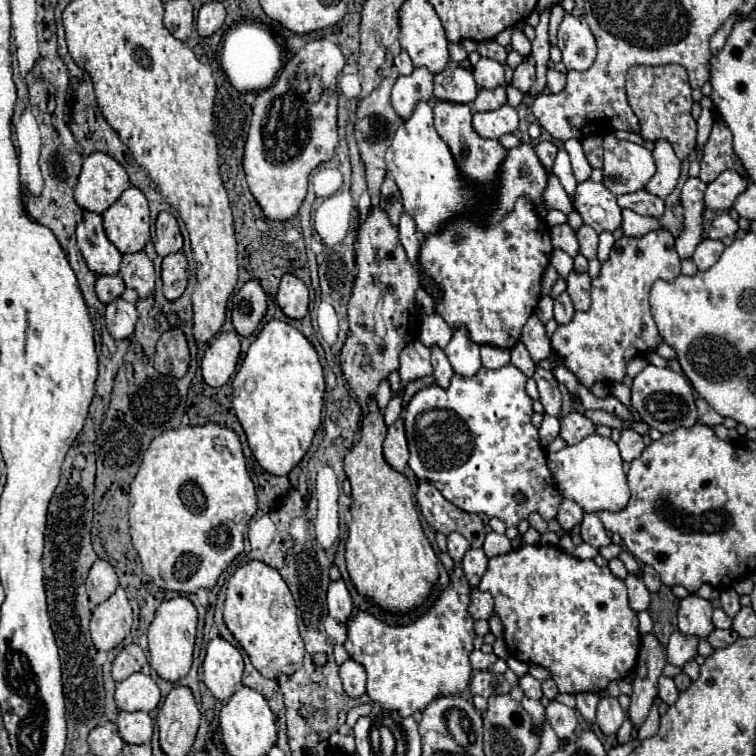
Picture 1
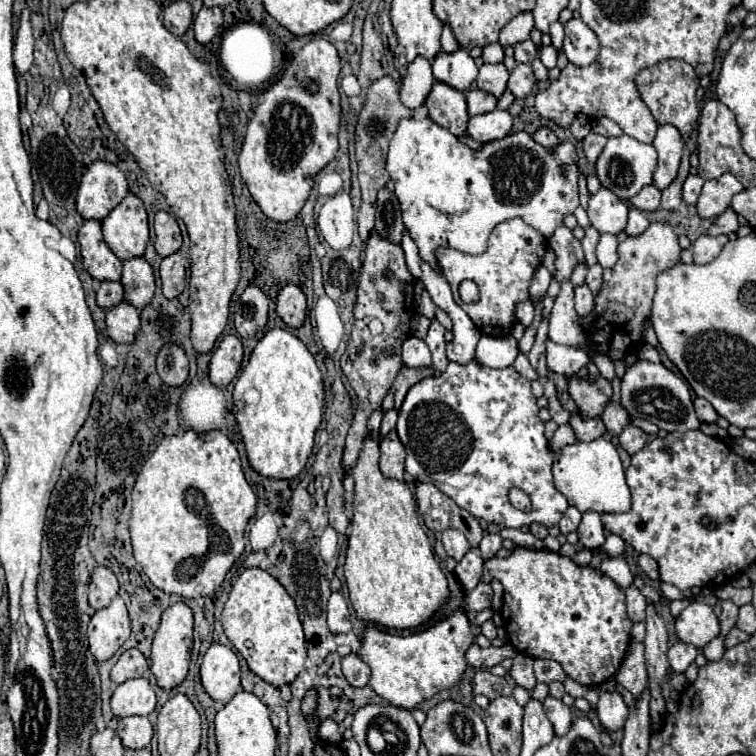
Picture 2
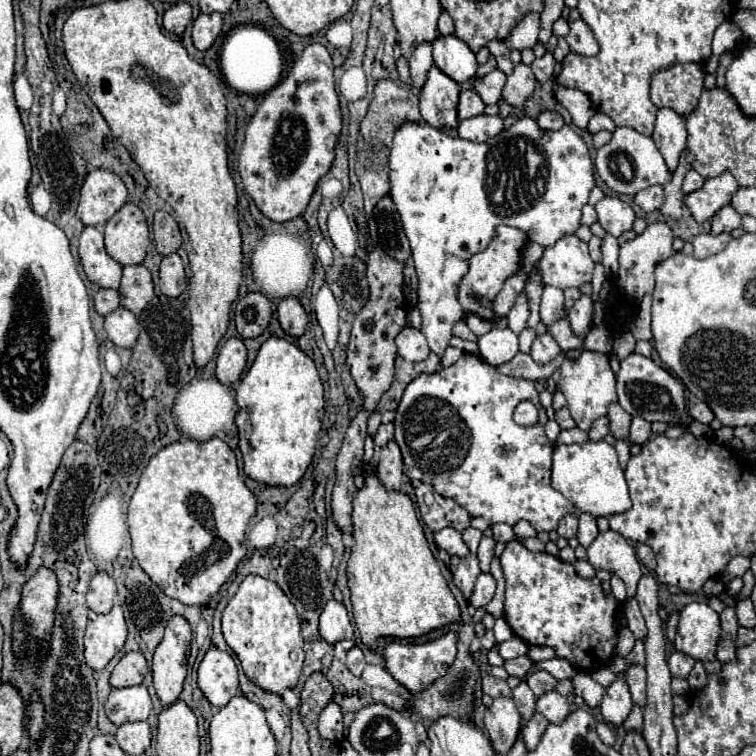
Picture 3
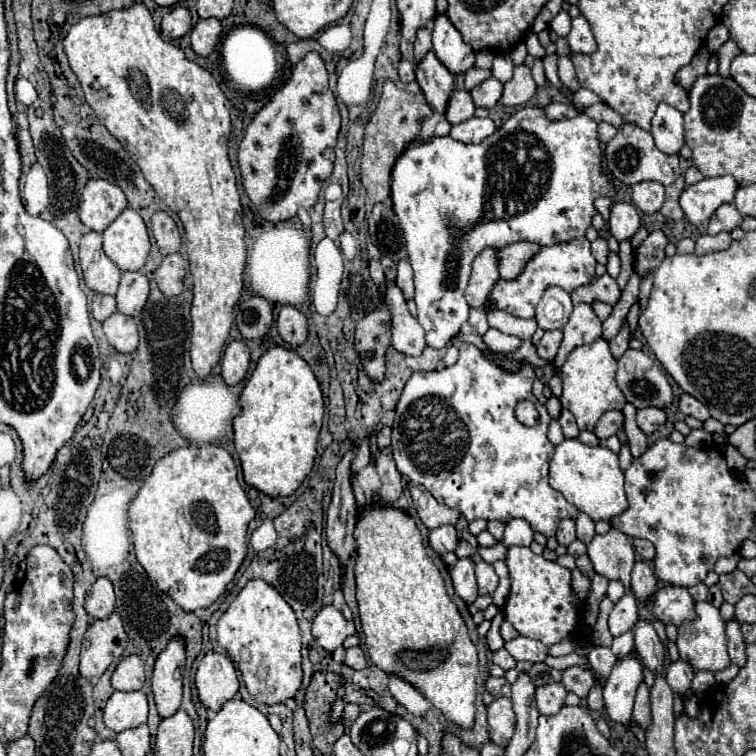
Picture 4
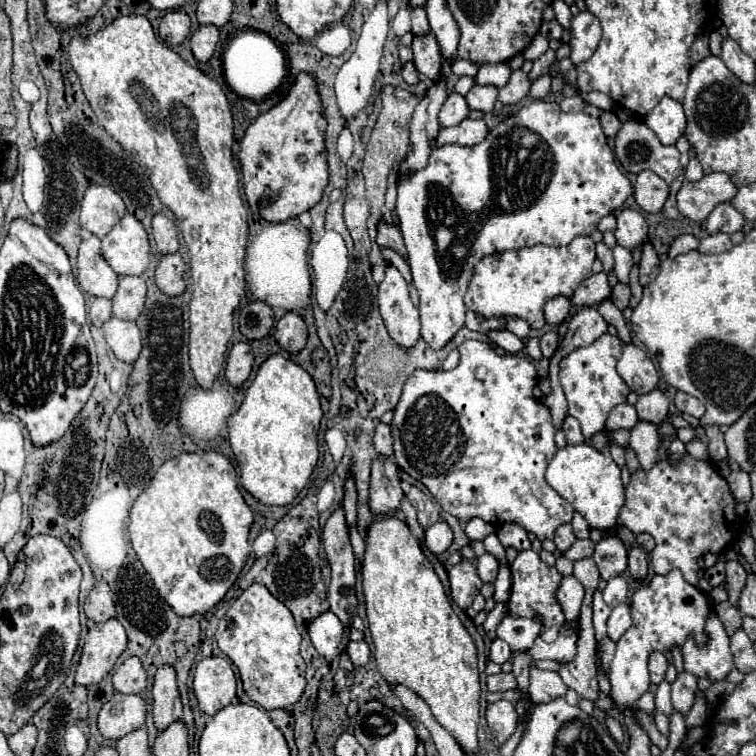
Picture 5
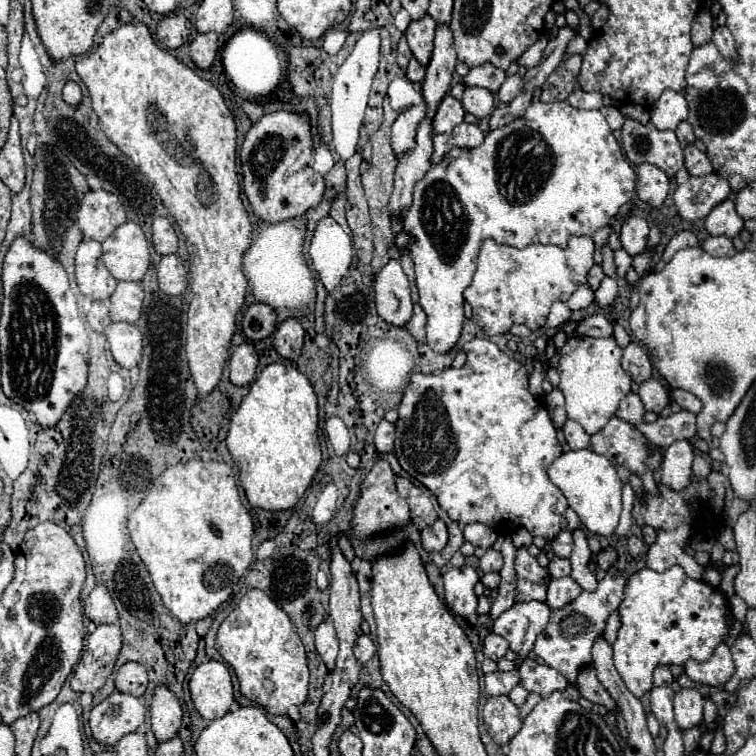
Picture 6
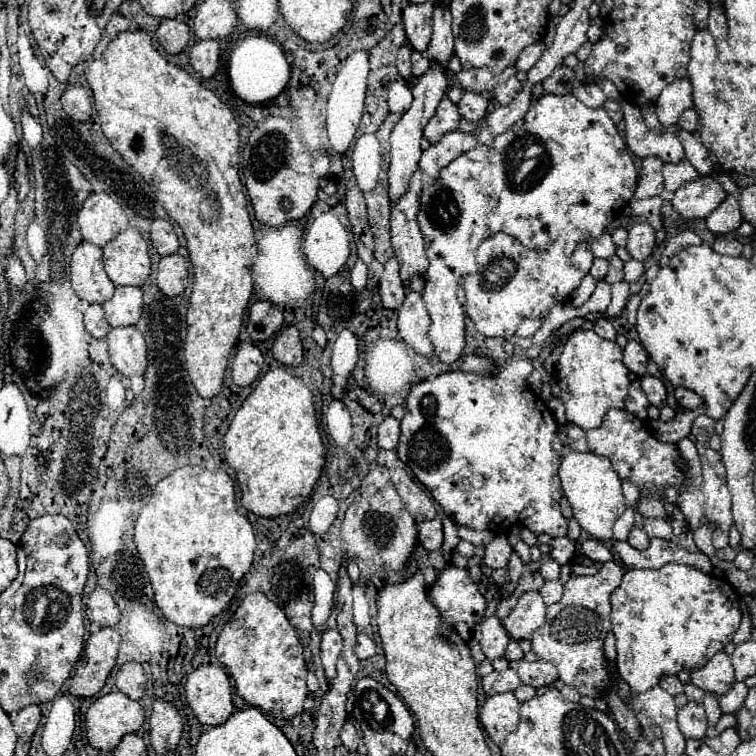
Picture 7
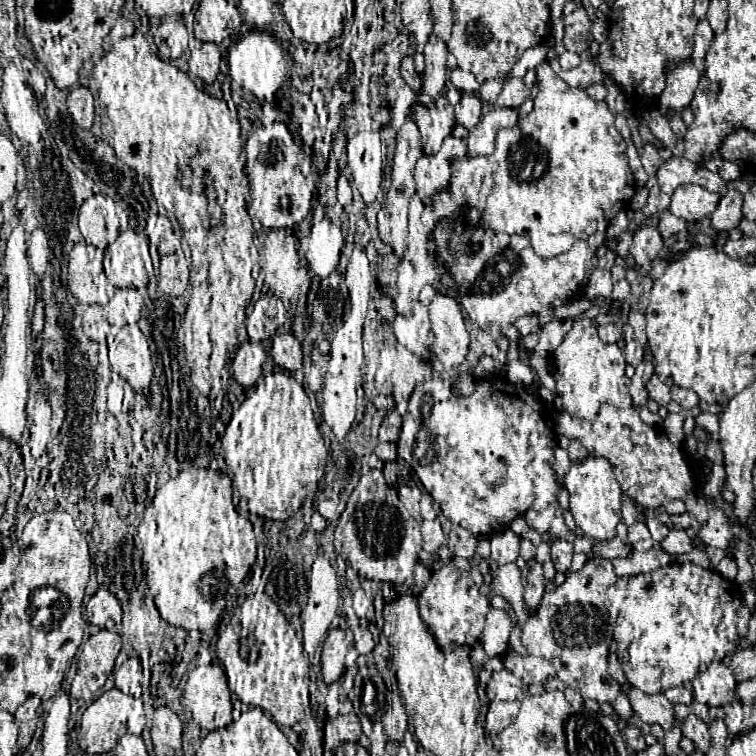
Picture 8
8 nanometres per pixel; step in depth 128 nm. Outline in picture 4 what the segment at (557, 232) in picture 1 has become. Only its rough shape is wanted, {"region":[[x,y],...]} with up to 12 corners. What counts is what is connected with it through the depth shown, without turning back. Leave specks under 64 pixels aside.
{"region":[[590,242],[542,246],[514,280],[494,282],[482,310],[534,318],[548,286],[596,278]]}

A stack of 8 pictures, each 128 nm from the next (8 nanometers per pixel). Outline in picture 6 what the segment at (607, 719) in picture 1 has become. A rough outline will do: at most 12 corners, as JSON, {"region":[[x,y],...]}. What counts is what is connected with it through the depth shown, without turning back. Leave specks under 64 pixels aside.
{"region":[[682,566],[634,572],[614,666],[636,698],[656,666],[706,662],[728,598]]}

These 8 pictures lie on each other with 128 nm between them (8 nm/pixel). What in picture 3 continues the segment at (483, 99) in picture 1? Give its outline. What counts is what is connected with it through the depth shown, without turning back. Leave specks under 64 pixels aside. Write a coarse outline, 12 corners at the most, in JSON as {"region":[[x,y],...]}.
{"region":[[462,90],[458,118],[484,112],[484,102],[474,90]]}

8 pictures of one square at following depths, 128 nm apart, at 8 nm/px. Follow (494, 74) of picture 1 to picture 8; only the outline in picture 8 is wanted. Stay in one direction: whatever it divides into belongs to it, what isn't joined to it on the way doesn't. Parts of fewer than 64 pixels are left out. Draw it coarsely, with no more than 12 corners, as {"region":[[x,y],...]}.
{"region":[[462,94],[454,120],[466,130],[480,122],[480,100]]}

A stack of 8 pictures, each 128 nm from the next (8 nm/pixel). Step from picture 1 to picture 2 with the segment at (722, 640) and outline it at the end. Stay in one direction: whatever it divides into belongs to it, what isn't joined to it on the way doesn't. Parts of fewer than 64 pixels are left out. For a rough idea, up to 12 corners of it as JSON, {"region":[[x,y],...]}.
{"region":[[732,628],[726,638],[726,648],[750,640],[750,634]]}

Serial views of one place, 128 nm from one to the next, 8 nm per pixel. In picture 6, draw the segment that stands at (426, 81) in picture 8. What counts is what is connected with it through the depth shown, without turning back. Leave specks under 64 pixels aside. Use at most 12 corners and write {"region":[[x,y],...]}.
{"region":[[424,100],[398,114],[392,148],[398,158],[414,148],[414,134],[424,116]]}

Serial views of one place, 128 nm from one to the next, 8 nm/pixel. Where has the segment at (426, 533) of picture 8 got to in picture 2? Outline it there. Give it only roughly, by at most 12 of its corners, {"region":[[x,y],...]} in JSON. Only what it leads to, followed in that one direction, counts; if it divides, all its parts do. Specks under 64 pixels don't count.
{"region":[[444,530],[442,544],[448,556],[462,560],[470,550],[466,536]]}

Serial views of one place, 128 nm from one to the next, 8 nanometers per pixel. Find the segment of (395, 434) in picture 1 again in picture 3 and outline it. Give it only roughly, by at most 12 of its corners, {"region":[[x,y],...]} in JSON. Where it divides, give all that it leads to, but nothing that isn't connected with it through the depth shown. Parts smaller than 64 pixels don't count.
{"region":[[394,440],[380,452],[376,476],[388,492],[402,486],[402,456]]}

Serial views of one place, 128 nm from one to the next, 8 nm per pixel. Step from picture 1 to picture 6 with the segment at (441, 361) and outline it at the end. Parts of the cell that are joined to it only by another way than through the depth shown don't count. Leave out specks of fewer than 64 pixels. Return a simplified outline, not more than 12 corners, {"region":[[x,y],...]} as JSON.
{"region":[[534,102],[414,186],[426,344],[486,238],[568,246],[636,172],[600,110]]}

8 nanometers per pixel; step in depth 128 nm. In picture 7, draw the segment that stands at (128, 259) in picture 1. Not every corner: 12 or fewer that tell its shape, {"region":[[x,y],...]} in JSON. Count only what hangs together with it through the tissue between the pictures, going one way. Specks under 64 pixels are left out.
{"region":[[116,286],[102,308],[112,328],[136,324],[142,290]]}

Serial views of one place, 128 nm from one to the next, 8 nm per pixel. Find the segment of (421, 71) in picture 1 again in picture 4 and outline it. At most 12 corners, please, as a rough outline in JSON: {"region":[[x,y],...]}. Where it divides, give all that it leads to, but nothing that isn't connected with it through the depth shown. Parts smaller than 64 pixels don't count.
{"region":[[422,26],[414,42],[414,62],[432,48],[430,28]]}

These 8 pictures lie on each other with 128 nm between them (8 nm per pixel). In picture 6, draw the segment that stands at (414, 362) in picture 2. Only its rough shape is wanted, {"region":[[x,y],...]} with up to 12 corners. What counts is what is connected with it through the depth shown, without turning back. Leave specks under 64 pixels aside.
{"region":[[400,260],[376,276],[378,314],[406,326],[412,316],[408,278]]}

